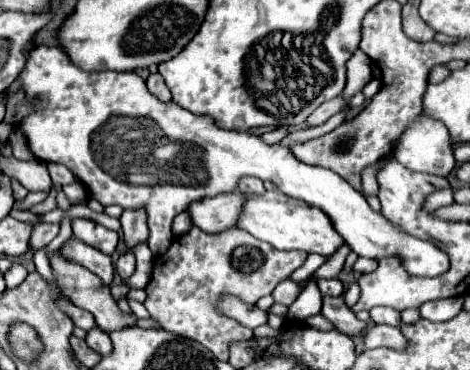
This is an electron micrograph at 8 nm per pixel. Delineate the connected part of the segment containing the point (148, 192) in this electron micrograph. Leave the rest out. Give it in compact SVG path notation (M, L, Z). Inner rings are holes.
M40 45L30 51L30 59L20 79L24 83L26 99L42 99L40 109L32 111L18 123L36 159L66 165L88 189L90 197L100 201L104 207L120 205L124 209L144 209L150 227L148 245L154 255L166 253L174 241L170 229L172 219L186 211L190 203L204 197L214 197L218 193L234 191L242 177L252 175L260 177L262 181L272 181L282 193L294 199L302 199L314 207L320 207L326 215L330 215L336 231L360 257L376 261L384 257L396 257L410 275L418 277L438 277L450 269L450 259L440 247L436 247L432 241L424 241L402 231L382 213L376 213L364 195L338 173L298 161L290 147L280 143L268 145L258 135L220 129L208 115L194 115L178 107L174 101L162 103L152 93L148 93L146 81L136 71L84 71L70 61L64 49Z

